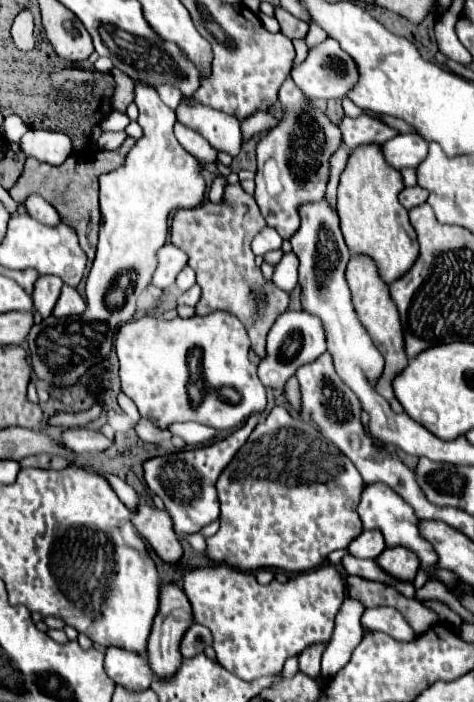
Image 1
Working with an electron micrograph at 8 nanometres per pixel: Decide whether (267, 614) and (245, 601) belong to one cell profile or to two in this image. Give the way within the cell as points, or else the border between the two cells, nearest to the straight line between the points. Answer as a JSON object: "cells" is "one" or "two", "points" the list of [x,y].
{"cells":"one","points":[[252,619]]}

